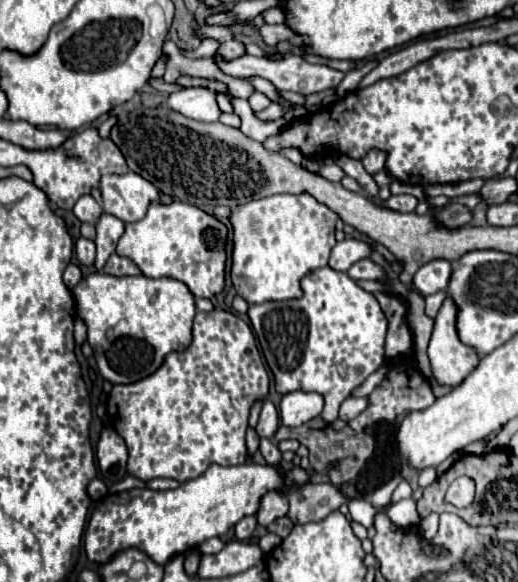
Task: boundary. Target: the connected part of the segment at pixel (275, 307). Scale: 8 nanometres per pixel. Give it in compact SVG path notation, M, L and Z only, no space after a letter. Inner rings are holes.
M328 266L308 272L302 280L302 292L304 294L294 300L252 304L248 308L248 316L254 334L260 342L260 348L264 352L264 358L270 370L274 372L276 390L280 394L288 394L294 390L320 392L326 400L322 418L324 422L332 424L336 418L339 418L340 404L350 396L350 392L358 388L372 372L376 372L382 366L386 316L370 292L358 288L348 274L336 272Z

